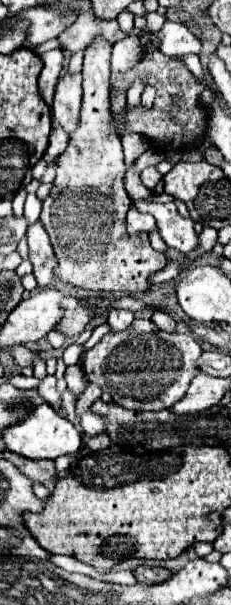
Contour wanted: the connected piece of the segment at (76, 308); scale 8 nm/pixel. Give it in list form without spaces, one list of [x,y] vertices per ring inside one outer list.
[[[66,297],[64,301],[64,317],[62,321],[58,323],[58,331],[62,331],[64,335],[72,337],[72,335],[78,335],[86,329],[86,325],[90,323],[92,315],[90,315],[90,307],[82,301],[82,299],[76,299],[76,297]]]

